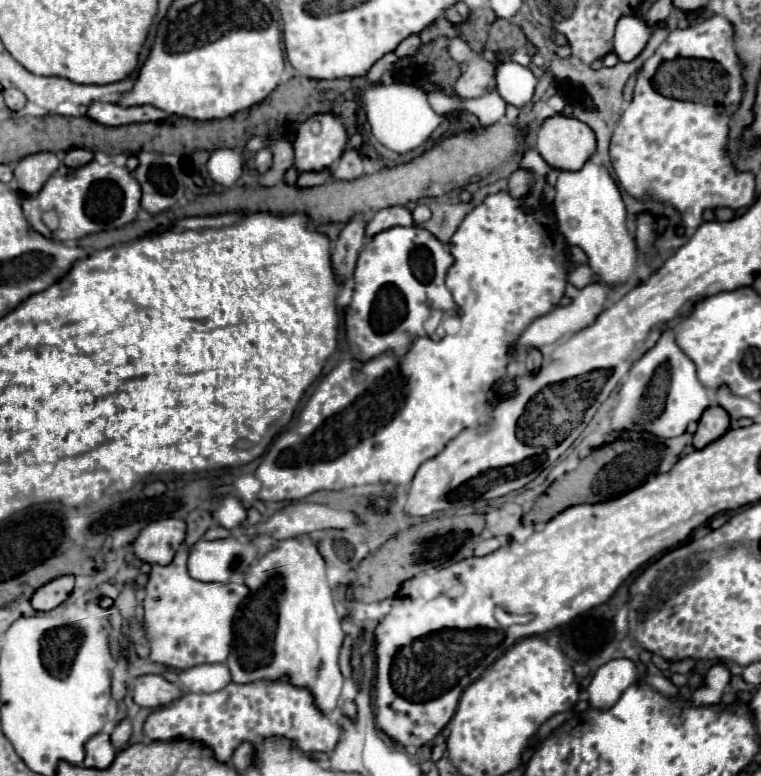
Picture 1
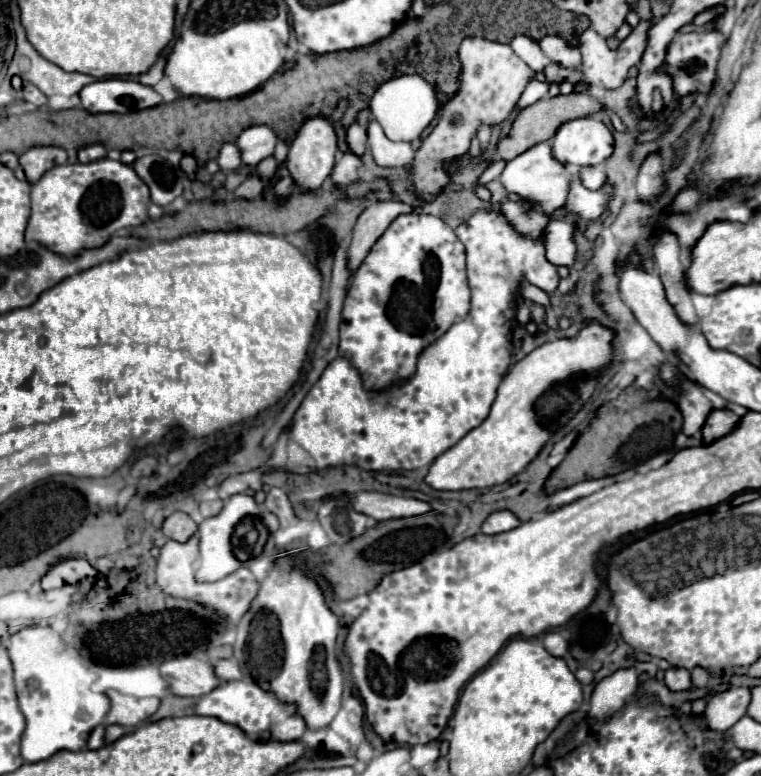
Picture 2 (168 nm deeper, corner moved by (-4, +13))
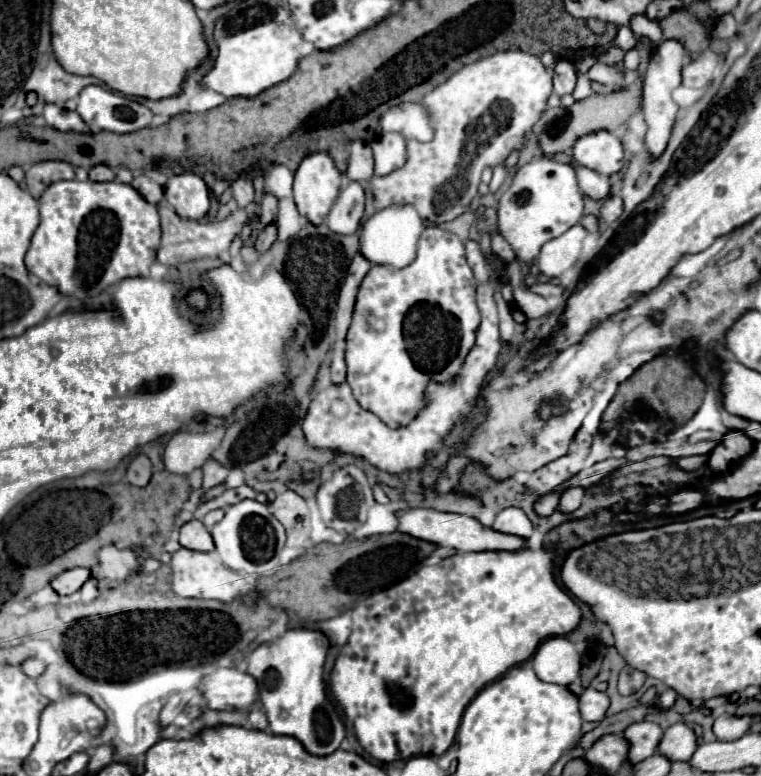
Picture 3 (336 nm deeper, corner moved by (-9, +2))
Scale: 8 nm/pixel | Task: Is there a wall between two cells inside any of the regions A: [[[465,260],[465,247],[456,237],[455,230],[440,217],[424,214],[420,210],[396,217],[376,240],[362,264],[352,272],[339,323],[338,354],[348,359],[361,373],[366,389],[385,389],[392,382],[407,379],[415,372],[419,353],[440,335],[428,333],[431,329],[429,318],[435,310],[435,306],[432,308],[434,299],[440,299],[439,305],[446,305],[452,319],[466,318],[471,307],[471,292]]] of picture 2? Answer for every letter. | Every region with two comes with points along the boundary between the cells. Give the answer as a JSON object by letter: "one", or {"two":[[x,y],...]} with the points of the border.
{"A":"one"}

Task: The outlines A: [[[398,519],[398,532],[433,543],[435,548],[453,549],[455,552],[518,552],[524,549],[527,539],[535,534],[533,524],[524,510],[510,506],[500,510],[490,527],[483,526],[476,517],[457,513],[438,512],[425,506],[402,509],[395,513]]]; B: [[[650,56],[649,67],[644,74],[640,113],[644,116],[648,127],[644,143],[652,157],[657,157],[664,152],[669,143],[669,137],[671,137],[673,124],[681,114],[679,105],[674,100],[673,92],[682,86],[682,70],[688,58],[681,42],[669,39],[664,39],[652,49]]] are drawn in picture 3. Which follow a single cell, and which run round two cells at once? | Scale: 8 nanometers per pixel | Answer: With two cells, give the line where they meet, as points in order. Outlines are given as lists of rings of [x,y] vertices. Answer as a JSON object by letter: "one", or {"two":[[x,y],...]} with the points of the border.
{"A":{"two":[[491,528],[520,535],[526,540]]},"B":"one"}

